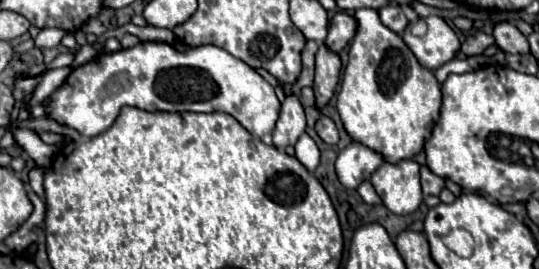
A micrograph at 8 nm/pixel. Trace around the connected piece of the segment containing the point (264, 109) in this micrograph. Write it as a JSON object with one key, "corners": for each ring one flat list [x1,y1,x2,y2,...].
{"corners":[[140,42,134,48,98,54,90,62,80,68,74,68,66,82,54,90,50,96,48,116,78,130,84,138,98,136,100,132,108,130,114,120,118,118,122,106,136,106,148,112,226,112,234,116,252,136,264,136,274,130,278,120,280,102,274,94,274,88,248,64,234,58,226,50,218,46,198,46,186,52,174,50,170,44,162,42]]}

